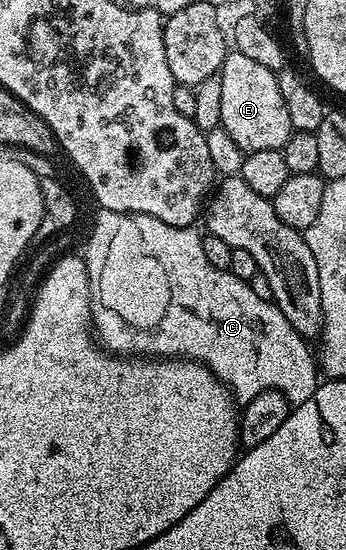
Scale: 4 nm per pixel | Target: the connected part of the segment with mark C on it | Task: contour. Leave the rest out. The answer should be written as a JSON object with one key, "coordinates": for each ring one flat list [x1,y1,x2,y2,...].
{"coordinates":[[101,209,98,212,97,222,93,225,93,234,89,237,89,242,85,245,83,260,87,271,89,272,89,292,92,300,95,302,95,329,99,334,99,341,102,346,110,353,125,355,129,352,136,353,139,351,149,359,188,359,199,361,206,365,218,379,229,388,230,393,238,402,244,403,259,395,261,391,274,389,282,392,289,401,290,406,302,405,315,395,319,384,319,365,315,360,315,353,309,350,309,345,304,341,302,334,279,311,272,300,260,297,252,288,254,287,248,281,241,281,234,273,228,269,216,269,207,263,207,255,203,255,203,243,201,242,202,234,196,233,196,228,180,229,174,225,163,223,151,215,142,213,116,213,110,209]]}

